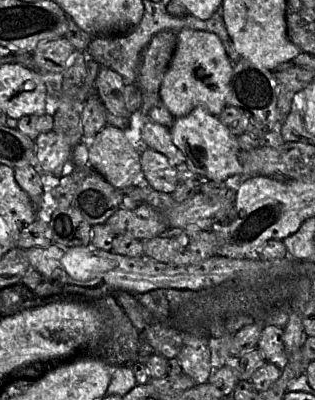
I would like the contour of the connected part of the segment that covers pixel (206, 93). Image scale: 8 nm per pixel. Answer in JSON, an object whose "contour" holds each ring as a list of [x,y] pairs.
{"contour":[[[182,29],[178,32],[176,49],[162,80],[159,97],[174,118],[188,115],[195,107],[205,106],[212,115],[219,116],[227,106],[233,63],[226,54],[220,38],[211,32]]]}

